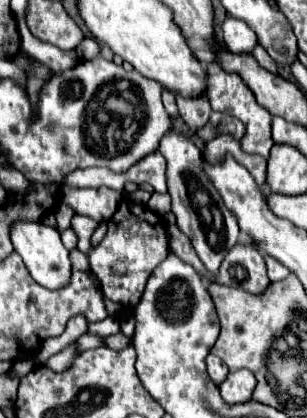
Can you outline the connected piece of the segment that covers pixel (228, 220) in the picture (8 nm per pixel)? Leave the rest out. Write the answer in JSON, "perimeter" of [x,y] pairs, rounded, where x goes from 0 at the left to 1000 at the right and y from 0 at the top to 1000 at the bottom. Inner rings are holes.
{"perimeter":[[[550,316],[524,335],[524,368],[544,383],[544,450],[557,464],[557,502],[577,522],[583,550],[622,574],[642,612],[681,651],[707,651],[733,603],[779,574],[779,536],[759,507],[733,493],[720,464],[668,416],[655,364],[603,316]]]}

